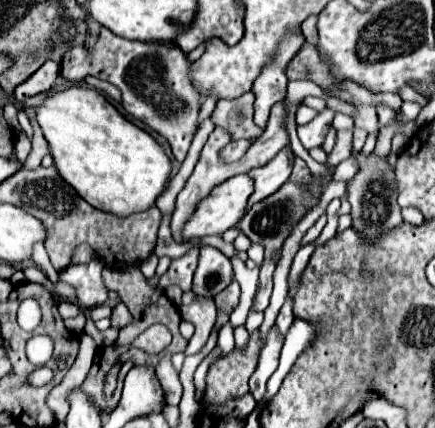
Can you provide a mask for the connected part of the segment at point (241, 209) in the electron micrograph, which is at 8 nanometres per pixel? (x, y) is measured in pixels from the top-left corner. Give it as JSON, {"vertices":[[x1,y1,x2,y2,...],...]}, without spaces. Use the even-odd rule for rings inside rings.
{"vertices":[[239,174,239,176,233,176,225,182,221,182,219,186,215,186,211,190,211,194,207,198,203,198,195,212,191,214,191,218,187,220,187,224,183,226,181,230,181,236,183,240,191,240,191,238,201,238,201,236,213,236,213,234,223,234,227,228,235,226,241,216,245,214,245,206,247,206,247,198,251,196,253,192,253,182,249,176,245,174]]}

